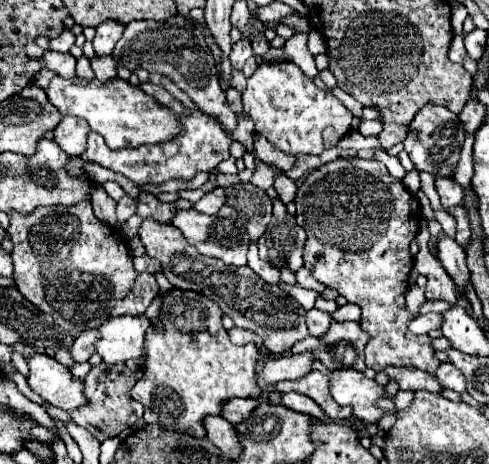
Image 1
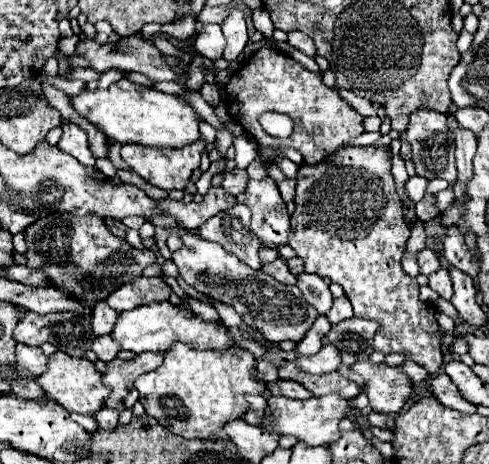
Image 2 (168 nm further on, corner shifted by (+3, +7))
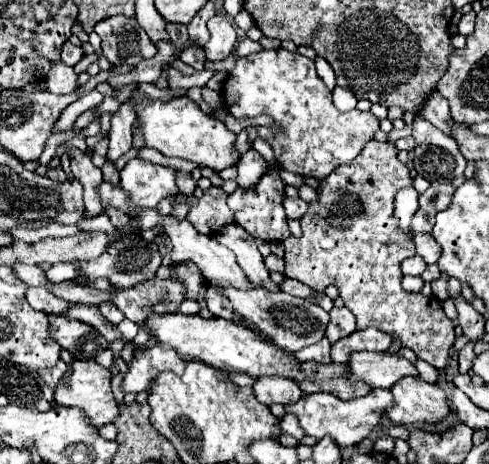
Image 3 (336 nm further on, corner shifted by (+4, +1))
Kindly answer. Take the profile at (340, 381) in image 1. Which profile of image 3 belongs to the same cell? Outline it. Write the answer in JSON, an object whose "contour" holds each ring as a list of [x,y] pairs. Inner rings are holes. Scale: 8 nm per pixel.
{"contour":[[[407,376],[389,390],[393,394],[393,406],[389,406],[385,414],[393,424],[437,422],[449,414],[447,396],[437,384]]]}

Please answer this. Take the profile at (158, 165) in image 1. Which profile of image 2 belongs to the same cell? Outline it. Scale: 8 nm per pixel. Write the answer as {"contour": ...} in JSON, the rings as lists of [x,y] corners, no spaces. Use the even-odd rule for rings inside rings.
{"contour":[[[196,140],[196,144],[190,144],[182,150],[158,150],[158,148],[140,148],[140,144],[124,144],[122,146],[122,160],[128,164],[128,168],[136,174],[140,174],[146,182],[152,186],[158,186],[162,190],[184,190],[192,170],[200,166],[200,156],[204,152],[204,140]]]}

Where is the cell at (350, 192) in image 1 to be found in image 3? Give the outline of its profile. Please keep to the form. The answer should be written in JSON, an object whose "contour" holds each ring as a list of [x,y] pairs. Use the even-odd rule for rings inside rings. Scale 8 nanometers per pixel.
{"contour":[[[367,142],[363,154],[349,162],[347,166],[339,166],[327,178],[323,178],[317,186],[317,200],[309,202],[307,214],[303,214],[301,236],[289,236],[283,242],[285,262],[287,262],[287,278],[299,280],[313,290],[325,290],[329,284],[339,288],[339,296],[345,306],[355,314],[357,328],[375,326],[393,336],[393,342],[401,342],[403,348],[411,348],[419,360],[429,362],[437,370],[441,370],[449,358],[449,350],[455,342],[453,322],[445,316],[441,302],[437,298],[427,298],[421,294],[411,294],[401,286],[401,262],[415,254],[413,242],[399,232],[393,218],[393,196],[399,188],[409,186],[411,176],[403,162],[397,158],[397,148],[389,142]]]}

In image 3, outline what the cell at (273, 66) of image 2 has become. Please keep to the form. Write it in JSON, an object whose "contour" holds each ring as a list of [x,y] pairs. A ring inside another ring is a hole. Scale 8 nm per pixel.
{"contour":[[[283,48],[263,50],[239,58],[237,66],[233,68],[233,72],[229,74],[223,86],[223,98],[225,98],[227,112],[233,114],[235,118],[255,118],[259,114],[269,114],[271,118],[281,122],[285,126],[283,134],[275,136],[269,128],[257,128],[257,134],[273,148],[281,168],[301,176],[313,176],[317,180],[329,176],[337,166],[351,162],[363,150],[363,146],[373,138],[375,130],[379,130],[379,120],[371,112],[359,112],[359,110],[339,112],[331,102],[331,90],[317,76],[313,60],[297,52],[287,52]]]}

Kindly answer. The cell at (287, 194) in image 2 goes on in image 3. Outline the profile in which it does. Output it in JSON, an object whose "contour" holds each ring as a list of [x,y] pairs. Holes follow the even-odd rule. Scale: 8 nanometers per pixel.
{"contour":[[[299,196],[285,198],[283,208],[287,212],[287,218],[301,218],[307,212],[307,202],[303,202]]]}

